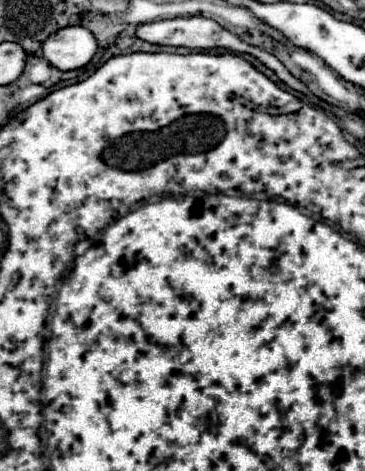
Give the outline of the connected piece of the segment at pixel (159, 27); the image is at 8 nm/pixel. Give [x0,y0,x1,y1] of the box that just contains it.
[137,17,309,95]

